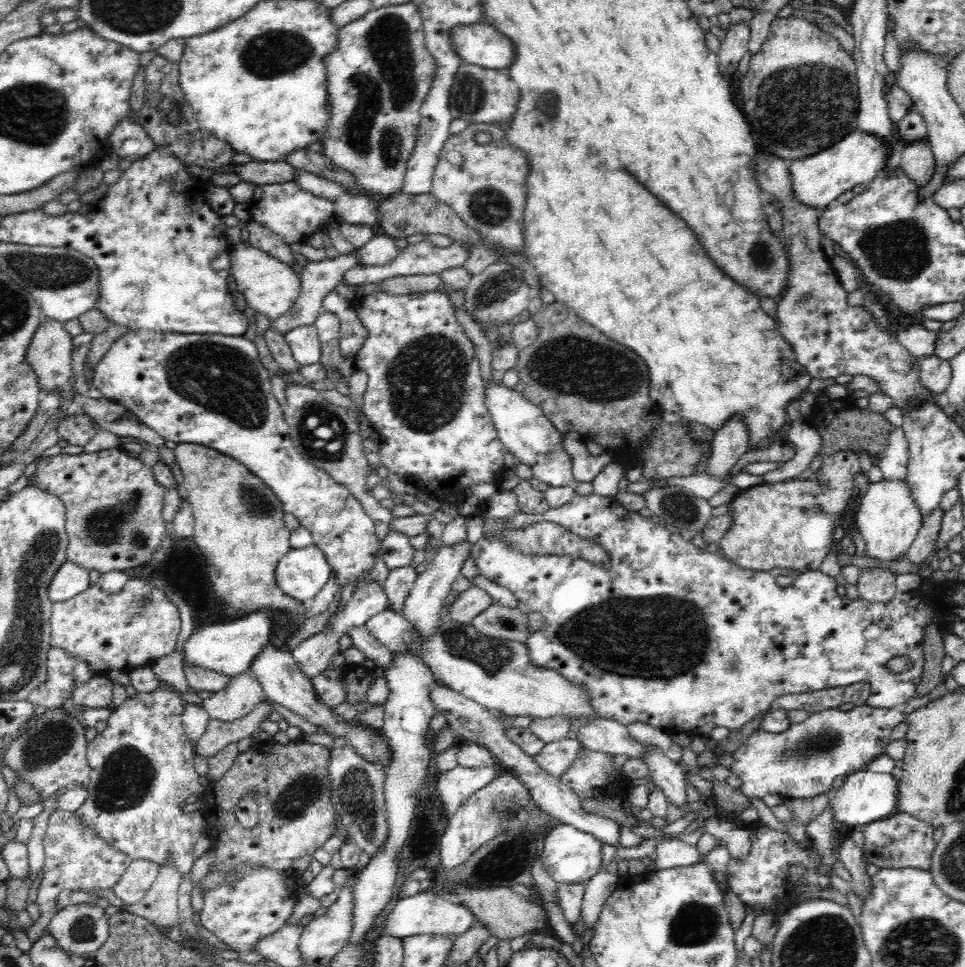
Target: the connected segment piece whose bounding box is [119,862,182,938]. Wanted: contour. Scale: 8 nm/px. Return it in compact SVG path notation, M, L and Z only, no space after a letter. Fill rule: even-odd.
M164 862L164 864L160 864L158 866L158 875L156 878L156 881L152 884L152 887L148 890L148 893L144 896L144 898L142 898L141 902L138 902L137 904L134 905L122 905L119 909L122 910L122 912L128 912L130 914L134 914L136 916L140 916L142 918L146 918L157 930L160 931L160 933L162 933L163 936L166 937L166 935L164 934L165 930L161 930L161 929L172 929L173 927L177 926L178 923L178 904L177 904L177 891L179 889L179 885L181 883L181 876L180 873L177 872L177 868L173 865L173 862Z

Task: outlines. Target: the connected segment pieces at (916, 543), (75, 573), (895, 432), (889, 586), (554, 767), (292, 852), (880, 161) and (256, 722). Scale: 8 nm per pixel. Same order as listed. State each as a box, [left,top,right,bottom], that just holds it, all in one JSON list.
[[905,508,942,568],[48,561,90,602],[877,428,909,481],[857,568,896,603],[533,738,580,777],[200,739,336,898],[788,130,888,211],[192,700,272,760]]

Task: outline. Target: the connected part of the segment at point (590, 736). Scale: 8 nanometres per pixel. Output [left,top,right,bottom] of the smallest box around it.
[578,719,645,760]

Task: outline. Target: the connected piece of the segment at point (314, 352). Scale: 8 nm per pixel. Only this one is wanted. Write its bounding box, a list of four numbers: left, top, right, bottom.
[283,324,320,366]

